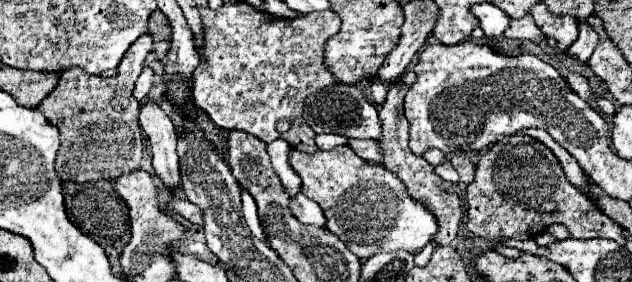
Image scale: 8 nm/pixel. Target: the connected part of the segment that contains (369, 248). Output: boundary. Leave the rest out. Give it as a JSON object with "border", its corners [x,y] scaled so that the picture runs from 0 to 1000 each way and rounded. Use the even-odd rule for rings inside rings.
{"border":[[[532,518],[516,539],[459,539],[459,582],[478,631],[478,688],[503,716],[516,766],[516,809],[532,830],[557,901],[582,922],[598,894],[661,894],[693,816],[693,787],[671,723],[642,688],[627,617],[598,582],[579,582],[554,518]]]}

